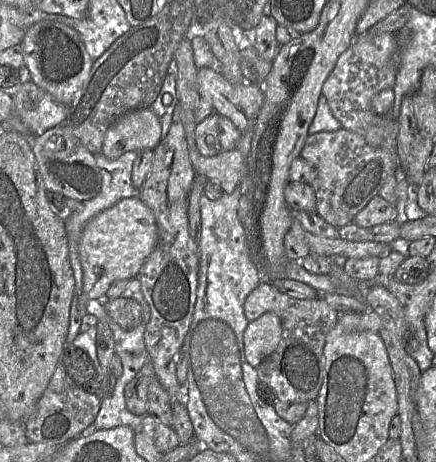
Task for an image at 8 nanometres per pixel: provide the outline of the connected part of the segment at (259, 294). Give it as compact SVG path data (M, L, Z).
M262 281L248 294L243 311L248 322L266 312L276 314L281 321L282 333L276 348L256 367L258 379L270 385L279 400L296 403L316 400L324 373L323 347L340 313L321 297L294 299L278 291L269 281Z

